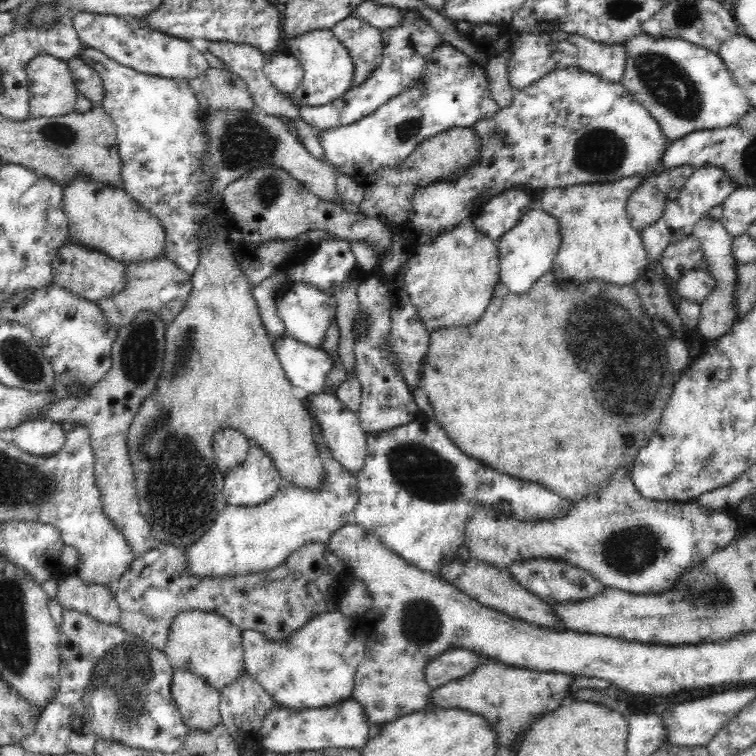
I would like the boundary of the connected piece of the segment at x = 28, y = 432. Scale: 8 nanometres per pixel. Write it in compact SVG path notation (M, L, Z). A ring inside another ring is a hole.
M36 418L18 425L7 436L22 451L38 457L57 454L65 442L60 422Z

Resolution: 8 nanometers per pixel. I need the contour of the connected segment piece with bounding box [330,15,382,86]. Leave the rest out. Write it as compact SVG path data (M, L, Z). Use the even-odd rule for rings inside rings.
M347 16L330 28L349 52L354 63L351 86L360 86L382 60L381 29L358 17Z

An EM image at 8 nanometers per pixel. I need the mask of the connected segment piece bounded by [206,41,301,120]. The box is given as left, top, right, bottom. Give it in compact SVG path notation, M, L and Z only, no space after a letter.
M208 41L206 42L208 51L212 51L214 56L218 57L230 71L237 74L244 82L246 82L248 90L251 92L252 100L255 100L256 109L270 116L284 116L288 120L301 120L300 109L298 105L290 100L285 93L281 93L274 88L274 85L268 80L264 74L263 54L249 44L234 44L222 41Z

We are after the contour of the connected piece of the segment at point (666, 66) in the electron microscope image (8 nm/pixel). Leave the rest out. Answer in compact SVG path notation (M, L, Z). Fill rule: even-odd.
M644 32L630 37L622 45L627 58L621 83L647 108L671 142L694 131L736 124L752 107L742 89L731 79L723 60L711 49L687 40L652 37Z

